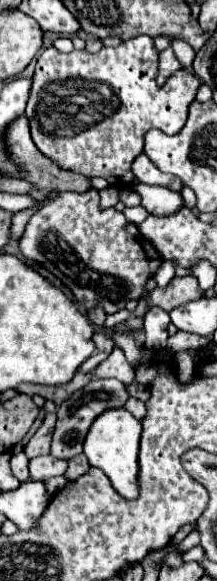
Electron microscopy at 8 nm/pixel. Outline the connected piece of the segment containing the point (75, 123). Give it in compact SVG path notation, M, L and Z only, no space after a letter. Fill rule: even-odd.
M136 36L116 48L102 48L96 54L88 54L86 50L62 54L54 46L46 48L36 62L34 84L26 106L26 116L30 120L32 140L36 148L64 170L90 178L106 178L120 188L126 188L128 184L132 186L132 162L144 150L144 134L152 128L158 128L164 134L178 134L186 124L188 106L194 102L200 86L200 80L190 70L178 70L162 88L158 88L156 74L158 52L154 50L154 40L150 36Z

